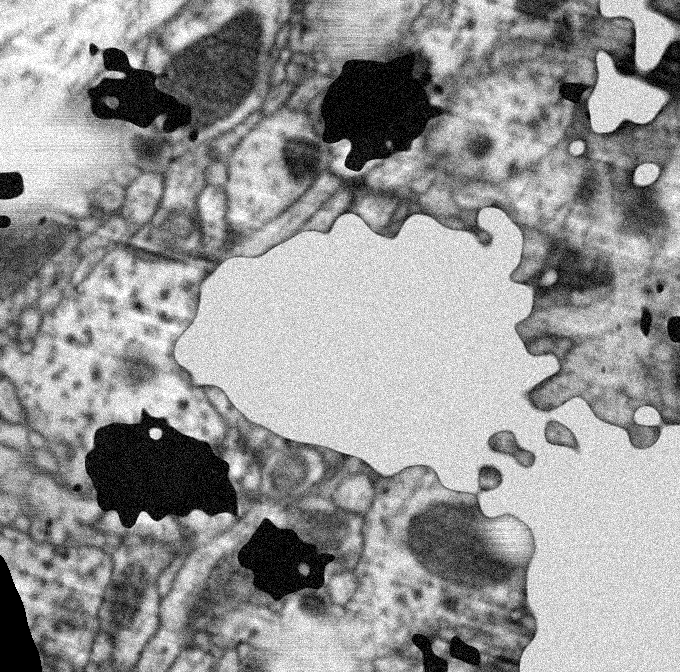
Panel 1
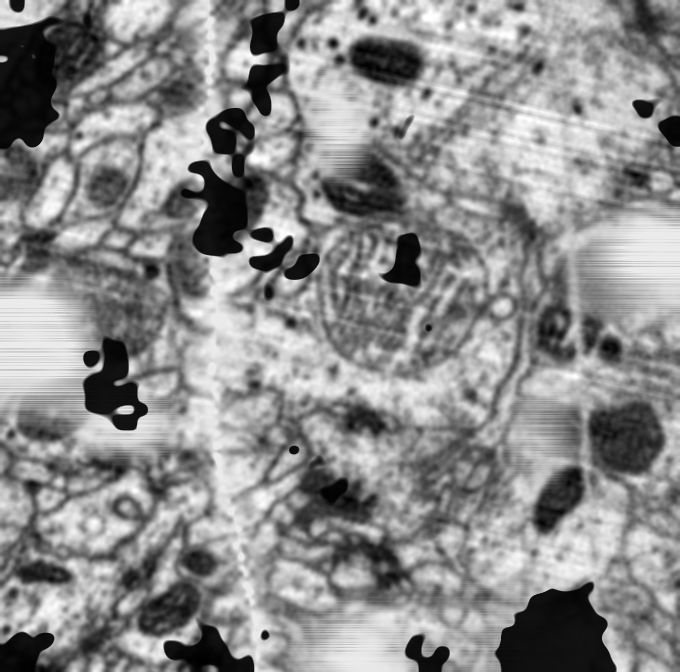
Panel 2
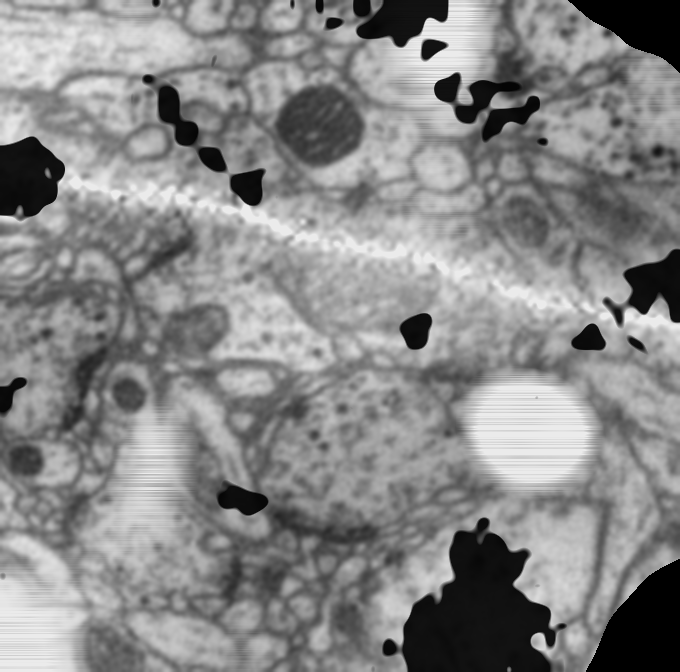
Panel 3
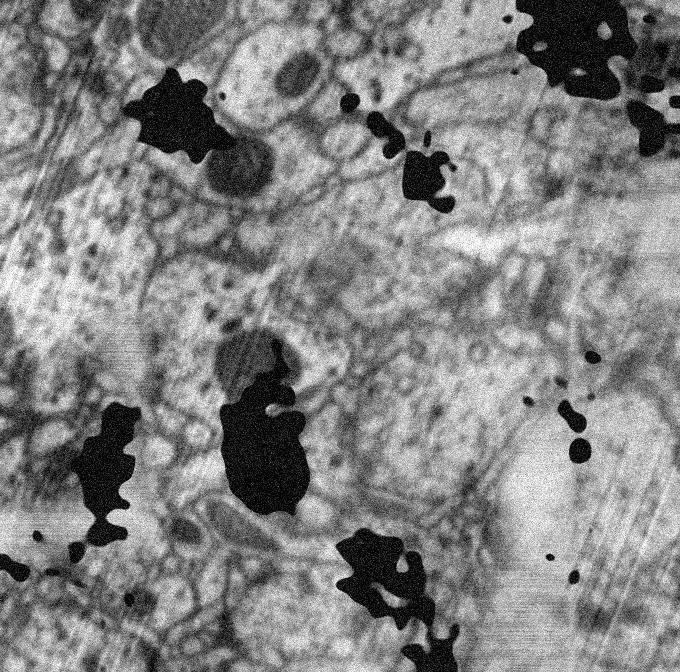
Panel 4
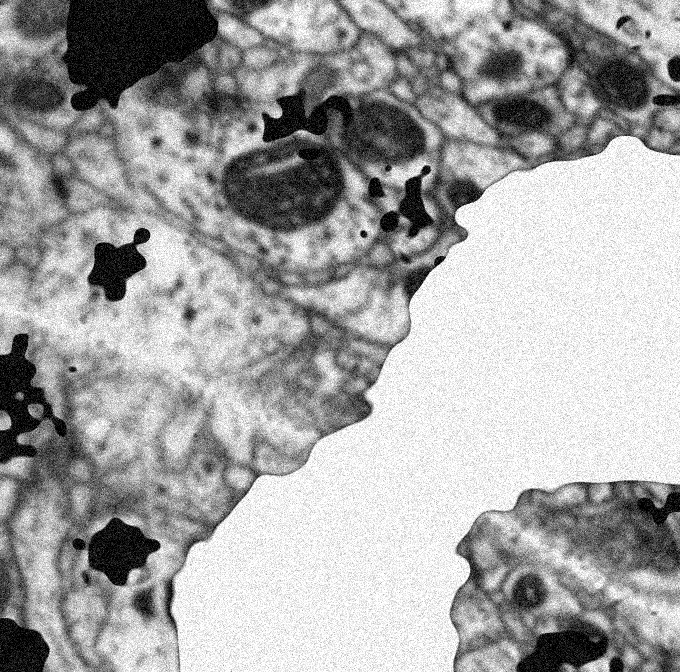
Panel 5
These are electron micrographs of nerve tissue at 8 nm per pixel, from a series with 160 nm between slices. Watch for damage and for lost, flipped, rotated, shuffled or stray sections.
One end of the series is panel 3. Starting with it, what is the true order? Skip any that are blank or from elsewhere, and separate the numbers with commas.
3, 4, 1, 5, 2

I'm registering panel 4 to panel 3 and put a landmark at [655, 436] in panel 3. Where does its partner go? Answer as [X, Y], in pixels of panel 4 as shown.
[665, 252]

